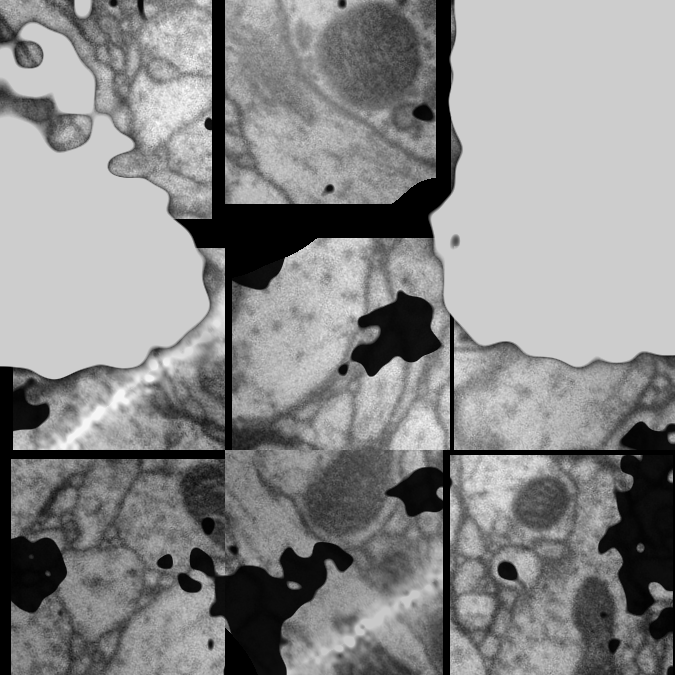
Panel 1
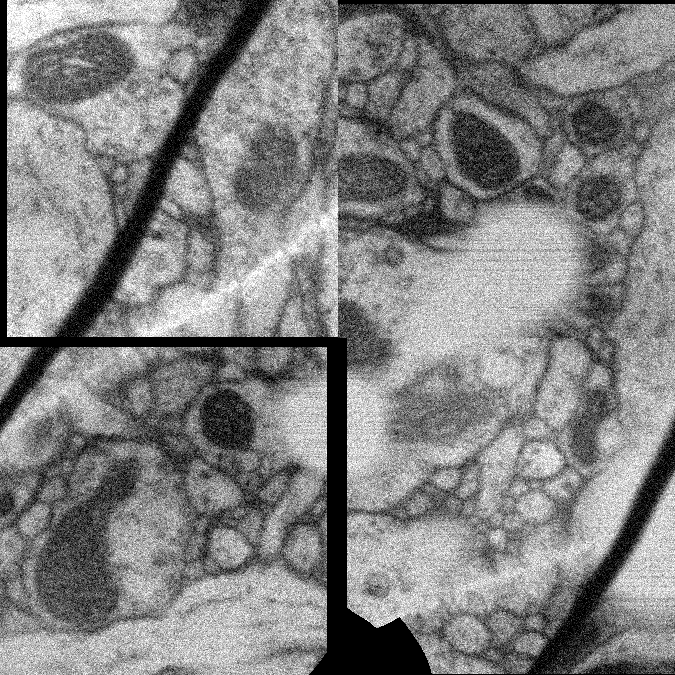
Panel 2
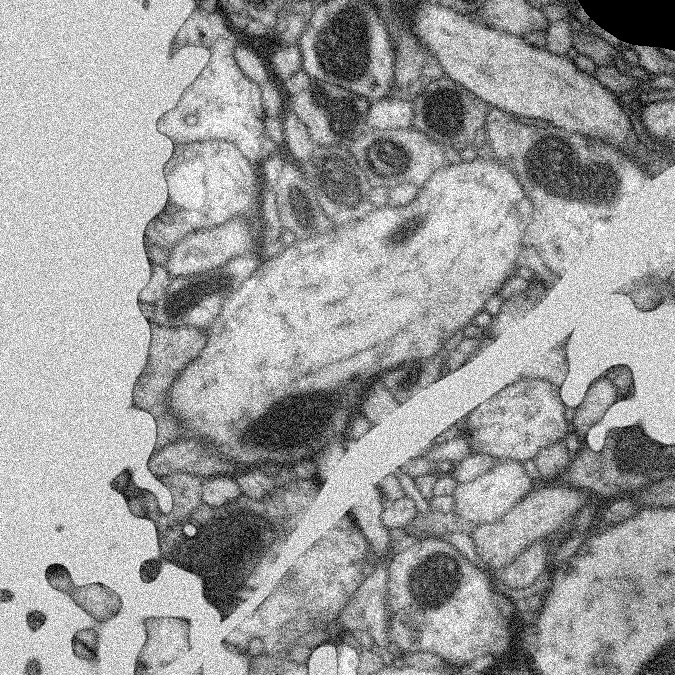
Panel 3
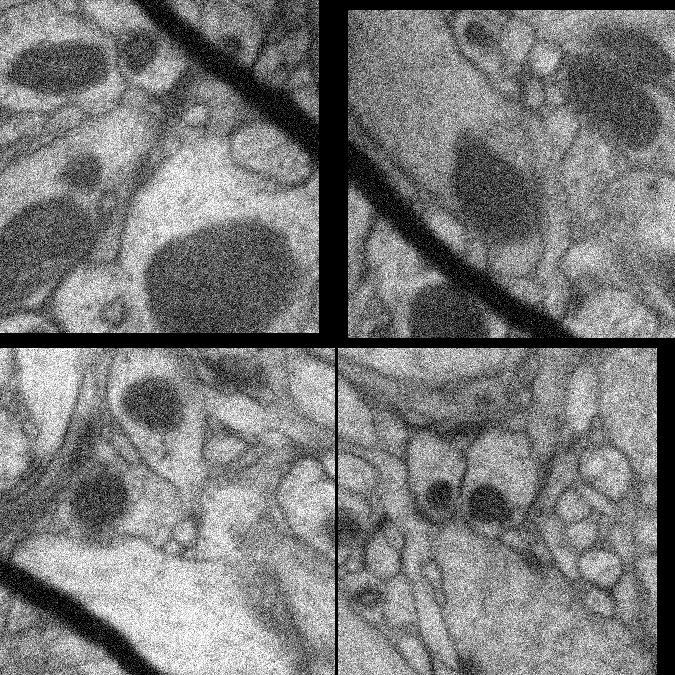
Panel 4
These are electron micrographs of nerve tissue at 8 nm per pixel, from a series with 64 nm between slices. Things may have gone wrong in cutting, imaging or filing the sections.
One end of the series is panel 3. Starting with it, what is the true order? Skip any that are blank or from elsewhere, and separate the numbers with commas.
3, 2, 1, 4

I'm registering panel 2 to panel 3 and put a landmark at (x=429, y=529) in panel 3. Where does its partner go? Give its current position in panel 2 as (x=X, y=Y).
(x=179, y=391)

